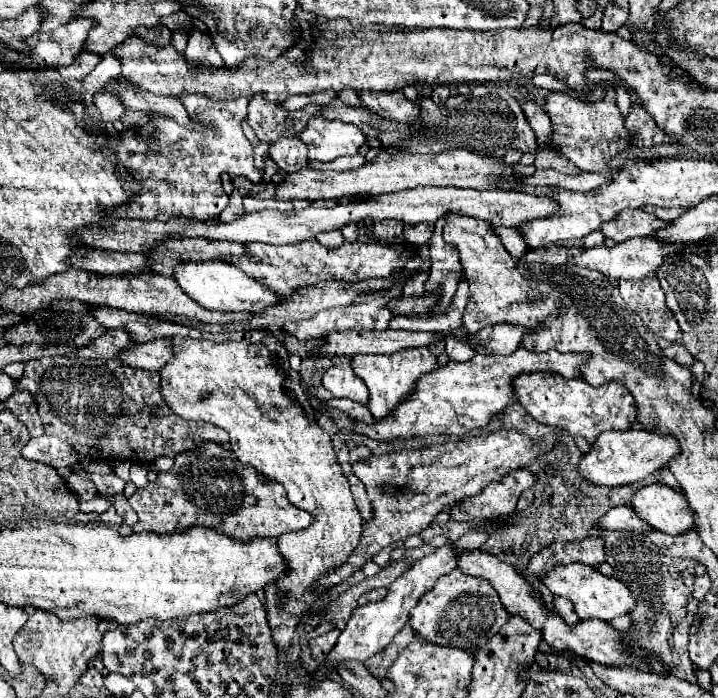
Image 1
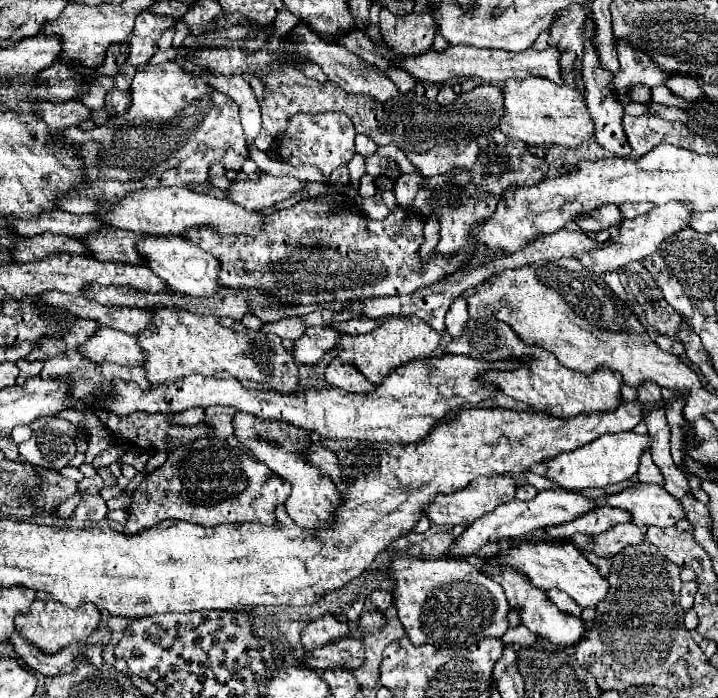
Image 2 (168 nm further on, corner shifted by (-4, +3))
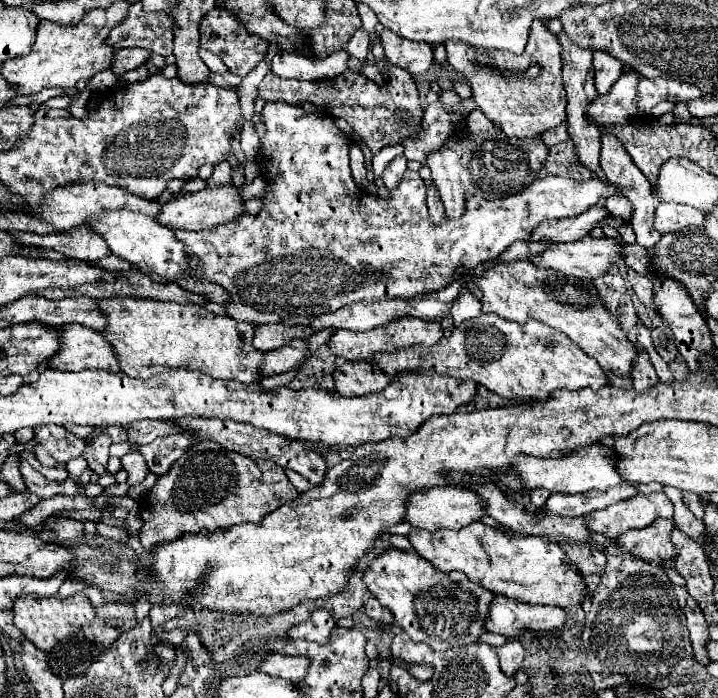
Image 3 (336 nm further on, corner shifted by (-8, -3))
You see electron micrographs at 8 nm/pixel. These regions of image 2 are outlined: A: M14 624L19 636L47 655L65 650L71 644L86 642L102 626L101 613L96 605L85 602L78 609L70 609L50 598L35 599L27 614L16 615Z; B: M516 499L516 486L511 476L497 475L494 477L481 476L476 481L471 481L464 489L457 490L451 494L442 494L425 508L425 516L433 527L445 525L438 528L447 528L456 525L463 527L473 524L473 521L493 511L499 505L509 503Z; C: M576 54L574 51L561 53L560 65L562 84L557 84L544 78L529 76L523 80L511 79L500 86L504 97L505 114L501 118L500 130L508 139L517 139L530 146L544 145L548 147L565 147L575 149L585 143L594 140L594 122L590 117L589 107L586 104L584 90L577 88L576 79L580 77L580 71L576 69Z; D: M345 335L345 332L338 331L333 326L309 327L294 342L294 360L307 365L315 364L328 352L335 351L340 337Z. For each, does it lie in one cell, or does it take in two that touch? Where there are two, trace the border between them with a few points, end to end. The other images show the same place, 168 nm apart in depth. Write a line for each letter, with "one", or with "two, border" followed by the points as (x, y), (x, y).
A: one
B: one
C: one
D: one

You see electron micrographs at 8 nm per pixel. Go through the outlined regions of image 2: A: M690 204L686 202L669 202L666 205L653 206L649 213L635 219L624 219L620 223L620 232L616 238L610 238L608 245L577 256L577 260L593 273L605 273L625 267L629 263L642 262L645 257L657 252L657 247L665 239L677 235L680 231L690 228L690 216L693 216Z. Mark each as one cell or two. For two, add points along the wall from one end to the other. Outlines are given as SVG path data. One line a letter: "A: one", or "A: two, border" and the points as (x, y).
A: one

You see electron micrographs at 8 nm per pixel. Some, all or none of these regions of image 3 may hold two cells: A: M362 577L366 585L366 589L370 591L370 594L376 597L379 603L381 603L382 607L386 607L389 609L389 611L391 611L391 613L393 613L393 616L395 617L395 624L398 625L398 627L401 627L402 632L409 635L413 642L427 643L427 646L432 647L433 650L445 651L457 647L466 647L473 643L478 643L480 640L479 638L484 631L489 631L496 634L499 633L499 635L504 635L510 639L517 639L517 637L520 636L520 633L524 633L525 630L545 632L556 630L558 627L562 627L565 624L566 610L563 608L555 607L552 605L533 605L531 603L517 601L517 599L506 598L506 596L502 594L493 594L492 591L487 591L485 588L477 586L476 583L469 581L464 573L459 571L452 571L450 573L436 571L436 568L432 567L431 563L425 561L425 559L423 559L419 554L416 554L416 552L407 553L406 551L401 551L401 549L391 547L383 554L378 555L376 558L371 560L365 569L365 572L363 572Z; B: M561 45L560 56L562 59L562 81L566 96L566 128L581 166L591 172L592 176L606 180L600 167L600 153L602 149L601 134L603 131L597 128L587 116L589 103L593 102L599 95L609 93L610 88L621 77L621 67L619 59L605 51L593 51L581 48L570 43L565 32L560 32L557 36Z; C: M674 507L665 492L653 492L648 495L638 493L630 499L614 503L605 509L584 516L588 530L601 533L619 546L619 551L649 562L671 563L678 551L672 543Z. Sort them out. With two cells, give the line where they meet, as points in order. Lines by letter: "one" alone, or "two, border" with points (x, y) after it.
A: two, border (494, 594), (488, 605), (488, 616), (483, 623), (483, 627), (486, 630)
B: two, border (592, 52), (593, 85), (598, 95)
C: two, border (672, 517), (655, 518), (647, 526), (626, 530), (613, 541)

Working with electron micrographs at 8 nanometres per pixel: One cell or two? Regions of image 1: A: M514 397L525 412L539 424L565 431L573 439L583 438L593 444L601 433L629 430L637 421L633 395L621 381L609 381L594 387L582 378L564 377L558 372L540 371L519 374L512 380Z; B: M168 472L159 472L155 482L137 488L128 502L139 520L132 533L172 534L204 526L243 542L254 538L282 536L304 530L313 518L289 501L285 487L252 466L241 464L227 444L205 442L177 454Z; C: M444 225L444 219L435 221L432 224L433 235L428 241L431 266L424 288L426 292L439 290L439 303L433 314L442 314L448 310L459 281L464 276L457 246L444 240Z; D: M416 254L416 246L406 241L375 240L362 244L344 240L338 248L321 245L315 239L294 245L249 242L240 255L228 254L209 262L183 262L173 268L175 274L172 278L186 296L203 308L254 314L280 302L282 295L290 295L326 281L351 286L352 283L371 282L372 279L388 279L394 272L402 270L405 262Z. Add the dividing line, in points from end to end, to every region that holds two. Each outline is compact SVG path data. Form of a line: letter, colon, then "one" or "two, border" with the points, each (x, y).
A: one
B: one
C: one
D: two, border (221, 260), (232, 263), (250, 277), (274, 290), (280, 296)

